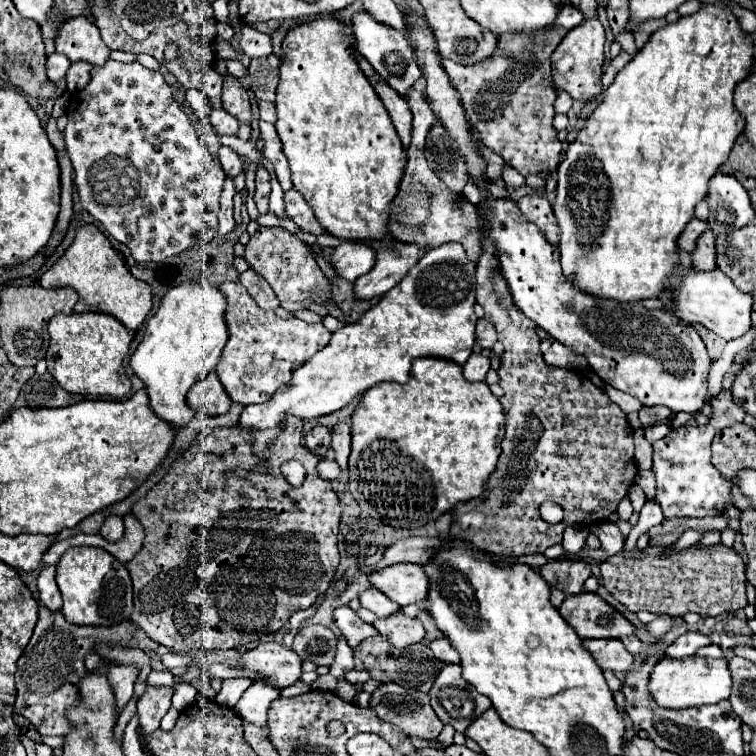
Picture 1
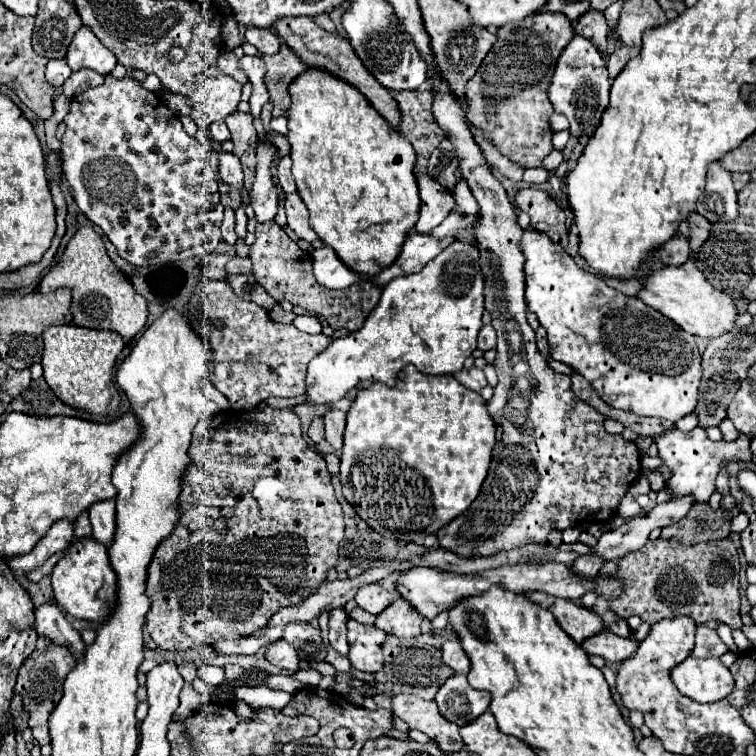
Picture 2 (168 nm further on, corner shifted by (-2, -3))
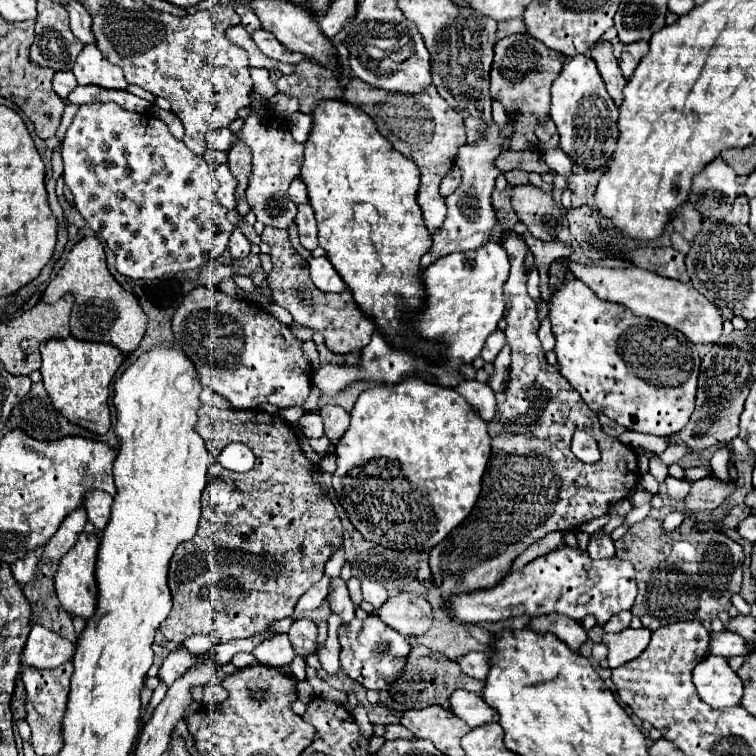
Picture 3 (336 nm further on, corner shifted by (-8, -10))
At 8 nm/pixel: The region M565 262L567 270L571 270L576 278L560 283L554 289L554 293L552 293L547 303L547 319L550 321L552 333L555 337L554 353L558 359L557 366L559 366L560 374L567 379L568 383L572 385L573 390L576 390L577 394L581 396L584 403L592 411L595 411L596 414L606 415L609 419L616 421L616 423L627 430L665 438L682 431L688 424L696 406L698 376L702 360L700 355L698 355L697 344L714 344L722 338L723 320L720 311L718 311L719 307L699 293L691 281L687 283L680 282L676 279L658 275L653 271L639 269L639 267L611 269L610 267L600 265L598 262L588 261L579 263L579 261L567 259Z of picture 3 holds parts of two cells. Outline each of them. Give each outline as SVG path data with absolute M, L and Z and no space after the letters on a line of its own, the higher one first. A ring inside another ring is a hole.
M567 259L565 262L567 270L571 270L581 283L588 285L599 299L620 303L628 307L633 315L665 323L681 331L692 344L714 344L722 338L723 320L719 307L699 293L691 281L680 282L639 267L611 269L598 262L579 263Z
M578 279L563 281L547 303L560 374L596 414L606 415L627 430L668 438L682 431L696 406L701 358L697 344L665 323L633 315L625 305L599 299Z

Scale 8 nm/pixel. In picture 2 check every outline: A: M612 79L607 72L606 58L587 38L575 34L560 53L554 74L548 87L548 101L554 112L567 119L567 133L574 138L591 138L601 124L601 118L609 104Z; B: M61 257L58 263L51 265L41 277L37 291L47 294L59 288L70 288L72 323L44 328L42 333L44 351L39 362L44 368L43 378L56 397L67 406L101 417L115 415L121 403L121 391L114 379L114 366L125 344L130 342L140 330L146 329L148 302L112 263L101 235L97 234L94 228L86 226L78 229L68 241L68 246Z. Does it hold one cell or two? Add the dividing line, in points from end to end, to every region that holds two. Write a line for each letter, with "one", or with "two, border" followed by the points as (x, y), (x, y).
A: one
B: two, border (72, 323), (81, 327), (113, 330), (125, 343)

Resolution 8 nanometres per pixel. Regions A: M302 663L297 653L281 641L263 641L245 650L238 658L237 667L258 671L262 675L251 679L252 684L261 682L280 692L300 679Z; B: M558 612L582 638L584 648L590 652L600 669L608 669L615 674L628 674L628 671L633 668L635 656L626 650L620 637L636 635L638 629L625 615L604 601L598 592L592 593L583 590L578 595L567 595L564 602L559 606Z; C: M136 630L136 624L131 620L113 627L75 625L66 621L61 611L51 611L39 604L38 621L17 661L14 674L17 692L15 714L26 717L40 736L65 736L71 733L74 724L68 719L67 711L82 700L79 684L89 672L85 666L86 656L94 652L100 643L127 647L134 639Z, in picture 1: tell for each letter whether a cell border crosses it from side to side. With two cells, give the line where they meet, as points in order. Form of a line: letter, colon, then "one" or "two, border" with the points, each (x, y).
A: one
B: two, border (619, 639), (585, 638), (583, 640)
C: one

